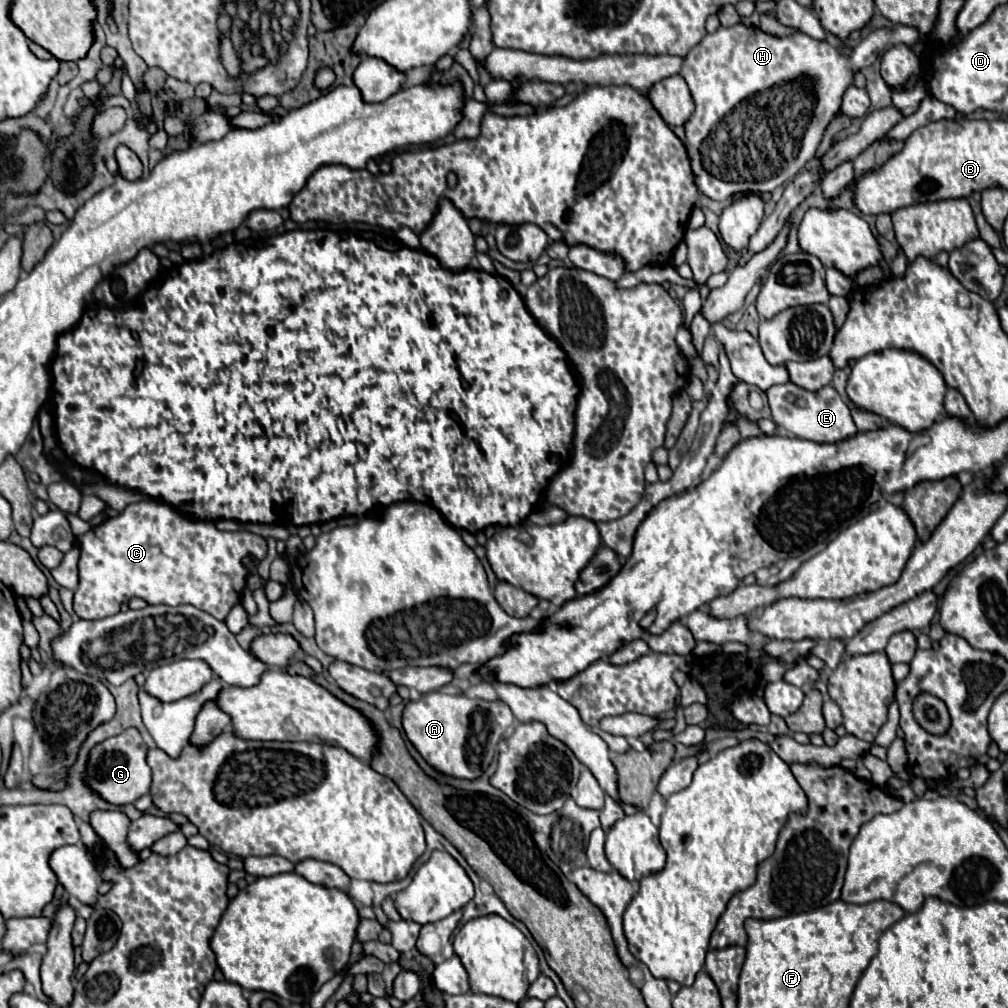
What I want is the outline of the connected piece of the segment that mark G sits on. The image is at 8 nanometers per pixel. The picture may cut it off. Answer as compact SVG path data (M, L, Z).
M128 727L120 735L110 737L104 743L98 743L90 751L86 783L90 785L90 789L94 789L102 799L106 799L112 805L134 803L138 797L150 791L150 783L152 783L152 771L146 763L146 753L148 753L148 745L144 743L140 731Z

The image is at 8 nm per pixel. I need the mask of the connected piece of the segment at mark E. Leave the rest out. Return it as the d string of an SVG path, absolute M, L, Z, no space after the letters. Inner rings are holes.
M788 381L784 385L770 387L766 391L766 395L770 399L774 423L790 435L810 439L816 443L836 443L836 441L844 441L858 433L846 401L840 397L840 393L832 385L826 385L824 389L812 393L808 389L800 389L798 385L792 385Z

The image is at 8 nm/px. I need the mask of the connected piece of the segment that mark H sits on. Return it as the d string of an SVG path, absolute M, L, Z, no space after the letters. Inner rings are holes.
M744 23L728 29L718 27L716 33L706 35L702 43L684 57L680 71L696 103L684 127L688 139L686 149L698 189L710 199L726 201L738 193L772 193L788 179L794 179L794 175L814 159L828 123L840 111L844 91L854 83L854 75L874 63L878 53L888 47L896 43L914 47L920 41L916 27L894 25L892 29L874 29L852 49L852 55L846 57L828 41L816 41L806 33L774 37ZM796 77L812 79L816 107L796 159L784 163L784 81Z

